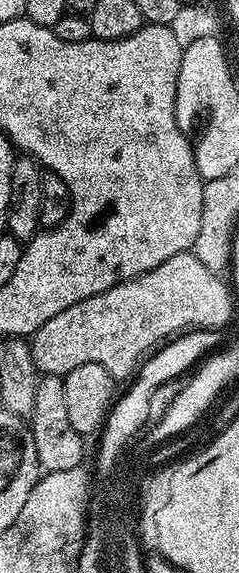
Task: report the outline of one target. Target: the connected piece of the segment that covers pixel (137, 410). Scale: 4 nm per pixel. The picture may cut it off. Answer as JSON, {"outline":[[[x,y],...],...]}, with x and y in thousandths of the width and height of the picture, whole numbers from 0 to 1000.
{"outline":[[[879,576],[782,578],[699,595],[590,634],[565,660],[548,665],[544,672],[552,674],[523,686],[515,682],[506,691],[473,703],[469,716],[435,736],[435,747],[418,757],[418,763],[427,763],[418,778],[402,784],[393,799],[393,803],[427,803],[427,806],[393,806],[393,827],[473,825],[469,806],[506,798],[506,792],[523,787],[515,782],[556,770],[536,763],[536,757],[569,743],[603,747],[623,738],[619,714],[640,682],[695,667],[749,661],[753,653],[795,640],[795,644],[808,644],[870,616],[883,616],[895,607],[887,606],[887,588],[895,588],[895,583]]]}

